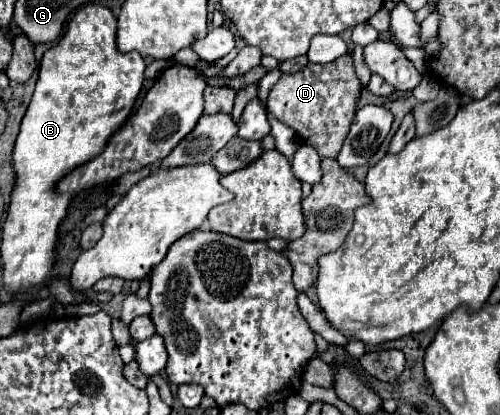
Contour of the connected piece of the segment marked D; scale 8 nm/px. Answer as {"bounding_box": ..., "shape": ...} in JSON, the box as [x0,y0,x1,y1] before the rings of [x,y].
{"bounding_box":[267,55,363,159],"shape":[[[343,55],[333,63],[327,65],[307,63],[301,71],[283,75],[269,91],[267,111],[275,119],[291,127],[303,139],[303,143],[315,147],[321,157],[335,159],[341,151],[343,141],[347,139],[349,125],[357,113],[361,93],[363,83],[355,73],[353,57]]]}

